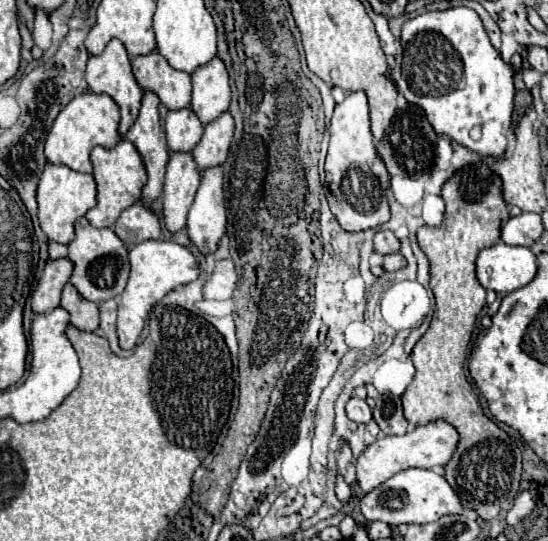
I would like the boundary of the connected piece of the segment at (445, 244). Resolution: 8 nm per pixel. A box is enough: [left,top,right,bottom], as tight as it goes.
[402,158,520,520]

